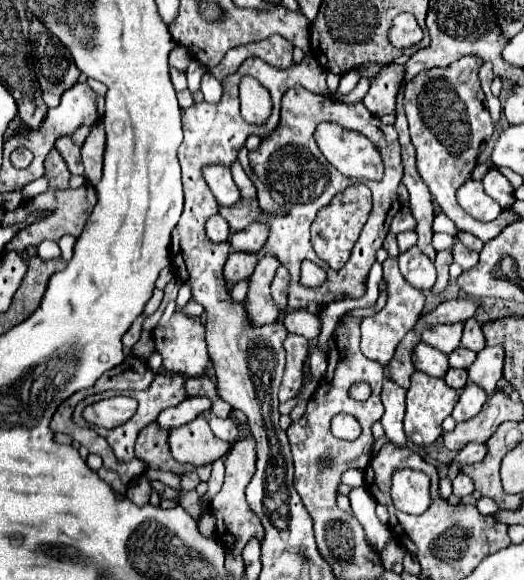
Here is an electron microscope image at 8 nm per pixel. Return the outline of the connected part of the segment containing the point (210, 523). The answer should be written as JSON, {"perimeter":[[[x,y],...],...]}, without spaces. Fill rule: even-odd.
{"perimeter":[[[205,512],[198,523],[198,528],[202,535],[212,537],[216,530],[216,518],[210,512]]]}

